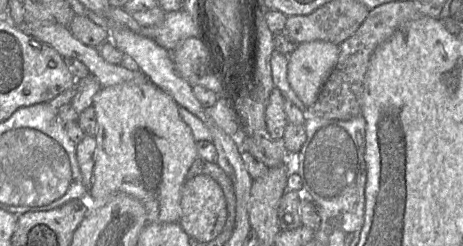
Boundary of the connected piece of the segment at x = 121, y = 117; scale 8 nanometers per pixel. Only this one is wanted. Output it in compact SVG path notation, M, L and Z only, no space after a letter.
M147 81L101 88L93 97L92 107L97 122L95 165L86 200L92 207L101 207L116 195L127 194L145 207L148 223L179 222L181 192L187 181L187 172L198 154L192 131L179 115L178 104L166 92Z

